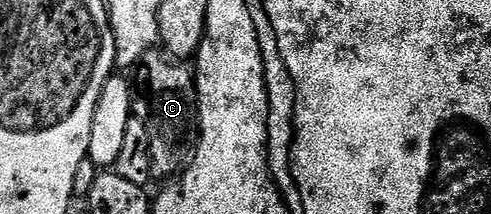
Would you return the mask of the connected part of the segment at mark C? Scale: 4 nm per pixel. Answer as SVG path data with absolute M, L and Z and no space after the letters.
M152 48L152 50L144 56L142 62L140 62L137 67L137 73L139 73L139 86L137 82L137 93L134 95L133 102L137 107L138 117L142 118L149 128L149 136L151 137L151 143L153 144L153 175L156 179L167 178L163 180L171 180L174 179L171 178L174 174L175 177L182 175L183 171L190 166L195 158L195 149L199 147L199 89L195 87L195 74L193 73L192 67L190 70L187 66L190 65L188 65L186 61L173 58L166 52L160 52L158 49Z

